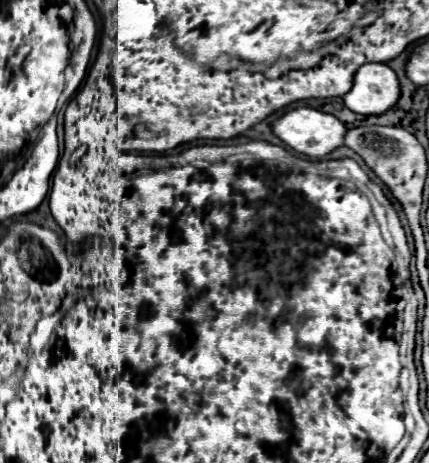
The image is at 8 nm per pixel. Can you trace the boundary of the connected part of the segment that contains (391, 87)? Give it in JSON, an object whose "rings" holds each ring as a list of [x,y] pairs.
{"rings":[[[368,63],[356,73],[356,83],[344,97],[344,103],[360,115],[384,115],[396,107],[398,99],[398,75],[388,65]]]}

